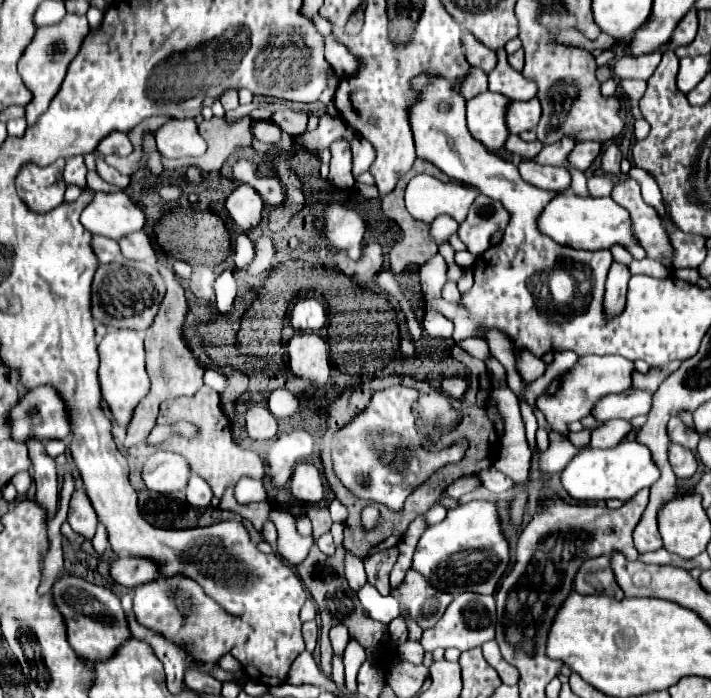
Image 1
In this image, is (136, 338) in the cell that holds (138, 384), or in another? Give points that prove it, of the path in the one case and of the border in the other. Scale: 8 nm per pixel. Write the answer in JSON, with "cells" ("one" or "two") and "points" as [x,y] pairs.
{"cells":"one","points":[[133,361]]}

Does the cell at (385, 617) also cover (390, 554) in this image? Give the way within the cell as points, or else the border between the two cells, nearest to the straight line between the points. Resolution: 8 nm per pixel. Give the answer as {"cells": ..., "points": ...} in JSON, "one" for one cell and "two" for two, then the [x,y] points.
{"cells":"two","points":[[367,582],[370,583],[372,587],[375,587],[377,591],[381,593],[381,595],[384,595],[385,597],[394,592]]}

